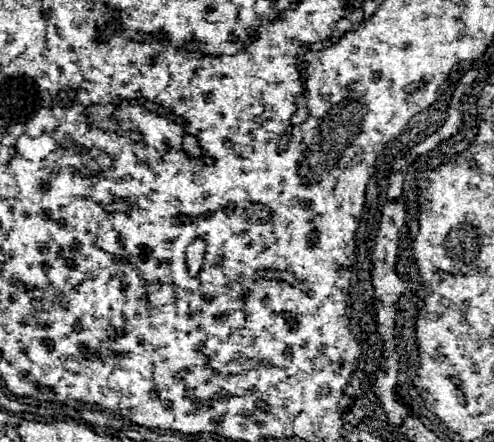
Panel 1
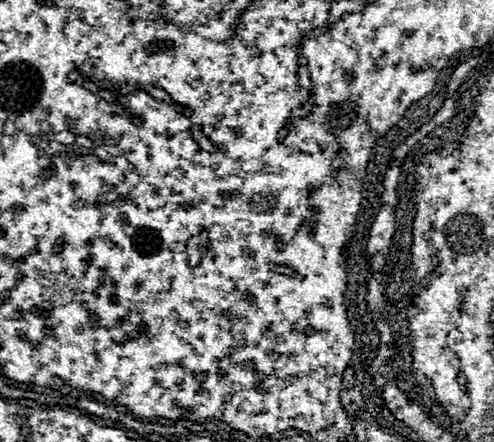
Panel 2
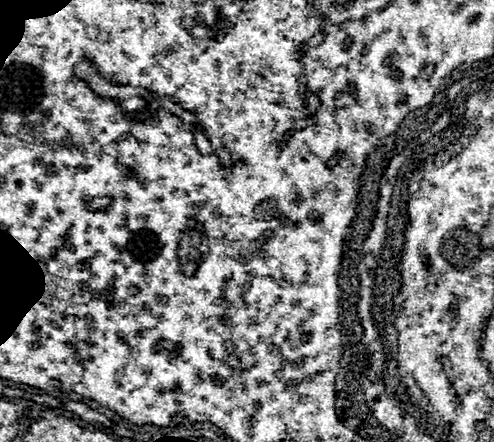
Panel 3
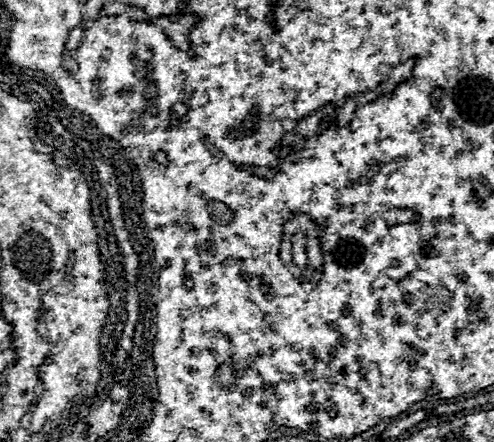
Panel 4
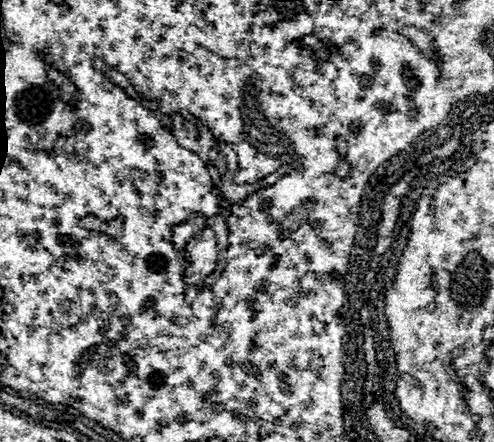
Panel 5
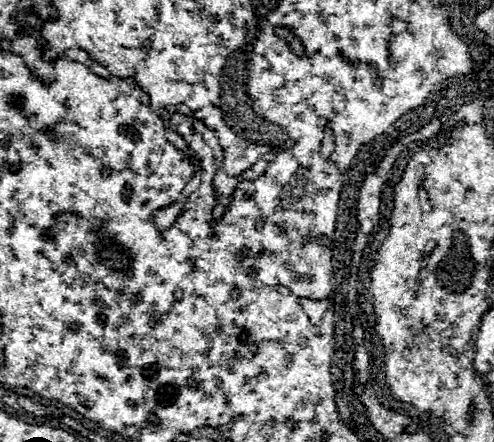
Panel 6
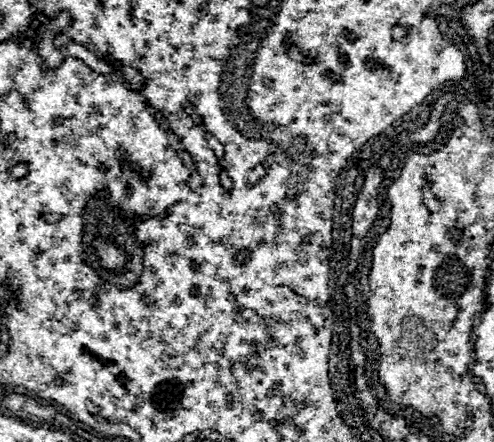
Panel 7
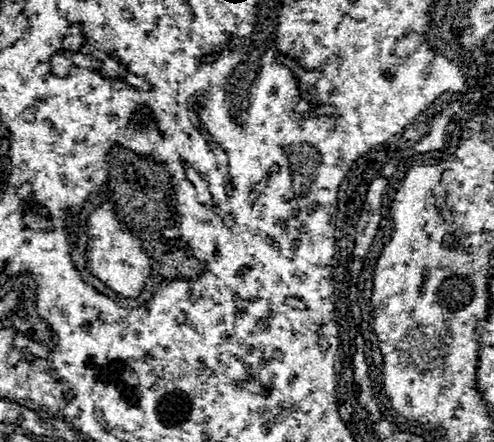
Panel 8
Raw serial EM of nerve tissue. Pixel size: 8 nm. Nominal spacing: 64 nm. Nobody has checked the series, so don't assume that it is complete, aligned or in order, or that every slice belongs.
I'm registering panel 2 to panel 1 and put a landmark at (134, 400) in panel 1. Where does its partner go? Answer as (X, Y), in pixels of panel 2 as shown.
(136, 388)

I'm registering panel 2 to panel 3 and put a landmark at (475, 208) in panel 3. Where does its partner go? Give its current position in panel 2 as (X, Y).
(477, 196)

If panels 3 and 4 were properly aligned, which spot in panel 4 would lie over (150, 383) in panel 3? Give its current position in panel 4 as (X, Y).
(339, 390)

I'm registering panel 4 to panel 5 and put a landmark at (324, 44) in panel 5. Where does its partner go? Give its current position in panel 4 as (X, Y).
(189, 29)

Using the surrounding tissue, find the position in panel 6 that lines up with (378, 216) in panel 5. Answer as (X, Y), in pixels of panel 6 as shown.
(365, 199)

